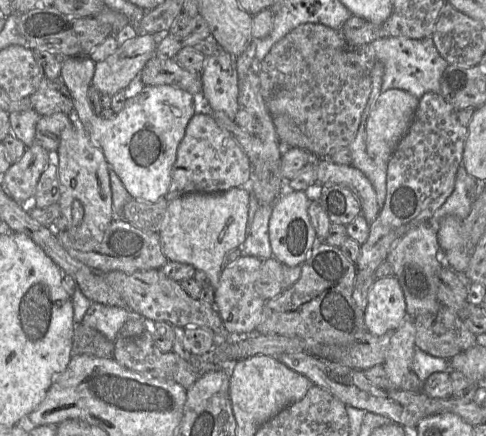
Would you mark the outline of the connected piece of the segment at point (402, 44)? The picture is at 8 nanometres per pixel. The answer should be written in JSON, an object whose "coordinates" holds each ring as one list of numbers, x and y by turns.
{"coordinates":[[432,36,423,39,385,37,365,46,351,48,364,48,367,56,383,64,384,75,381,92,389,89,401,89,418,99,427,92,440,94,440,79,449,63,437,51]]}

